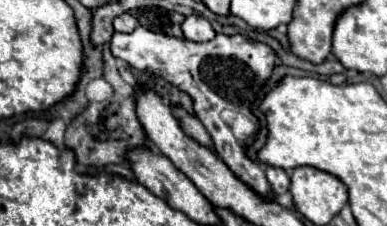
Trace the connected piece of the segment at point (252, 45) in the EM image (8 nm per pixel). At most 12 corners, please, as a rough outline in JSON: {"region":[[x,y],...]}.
{"region":[[143,26],[115,58],[193,98],[217,158],[263,200],[249,102],[277,60],[241,34],[191,42]]}

